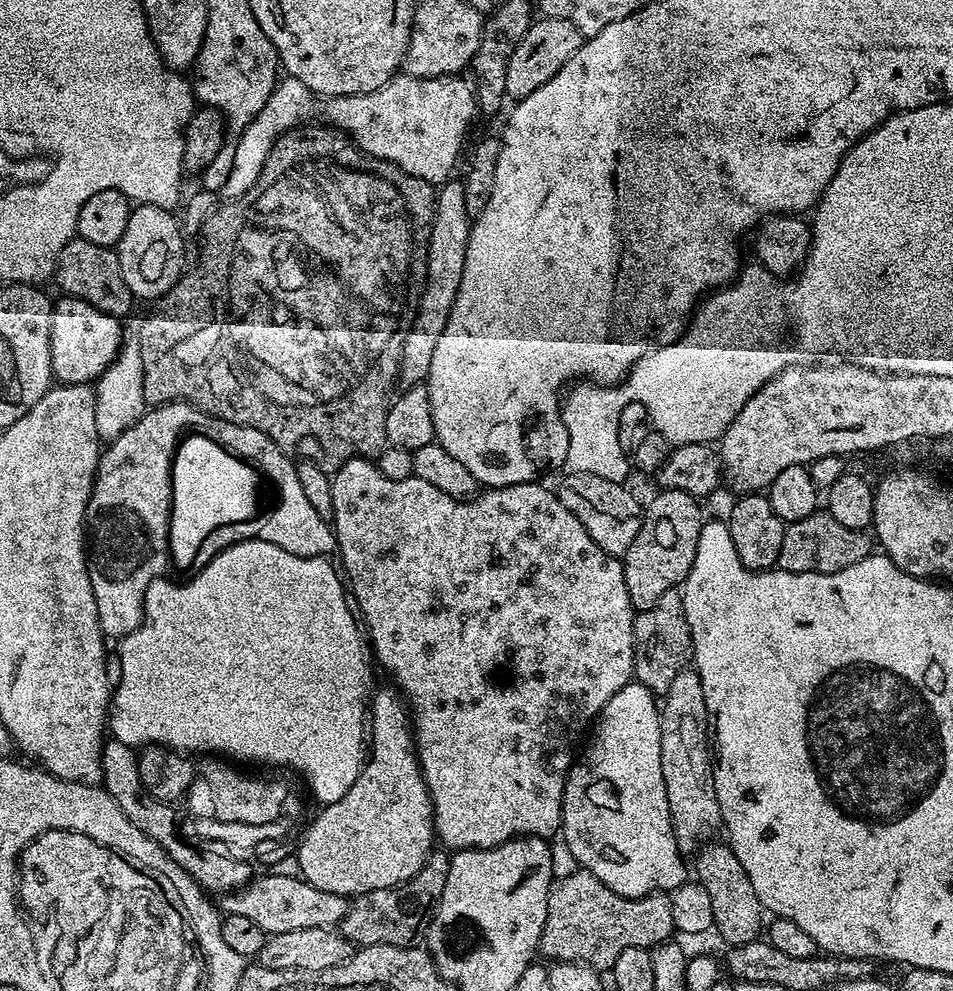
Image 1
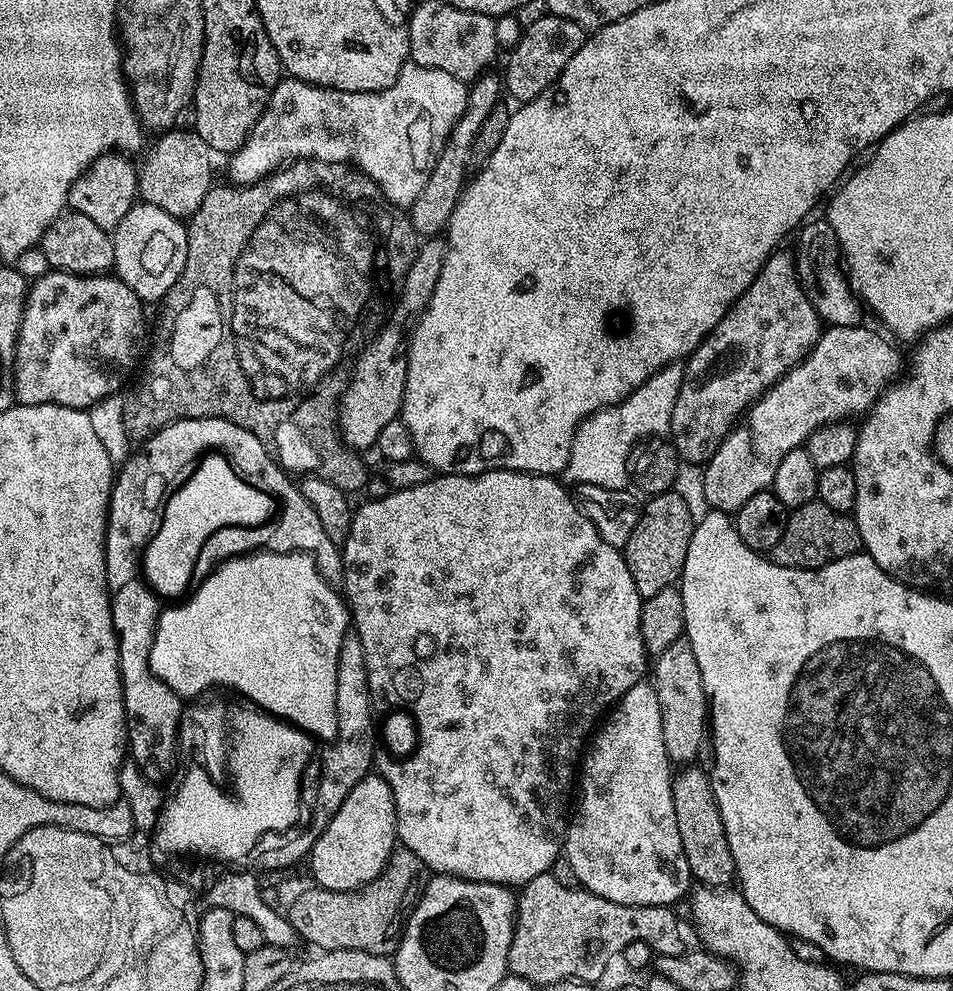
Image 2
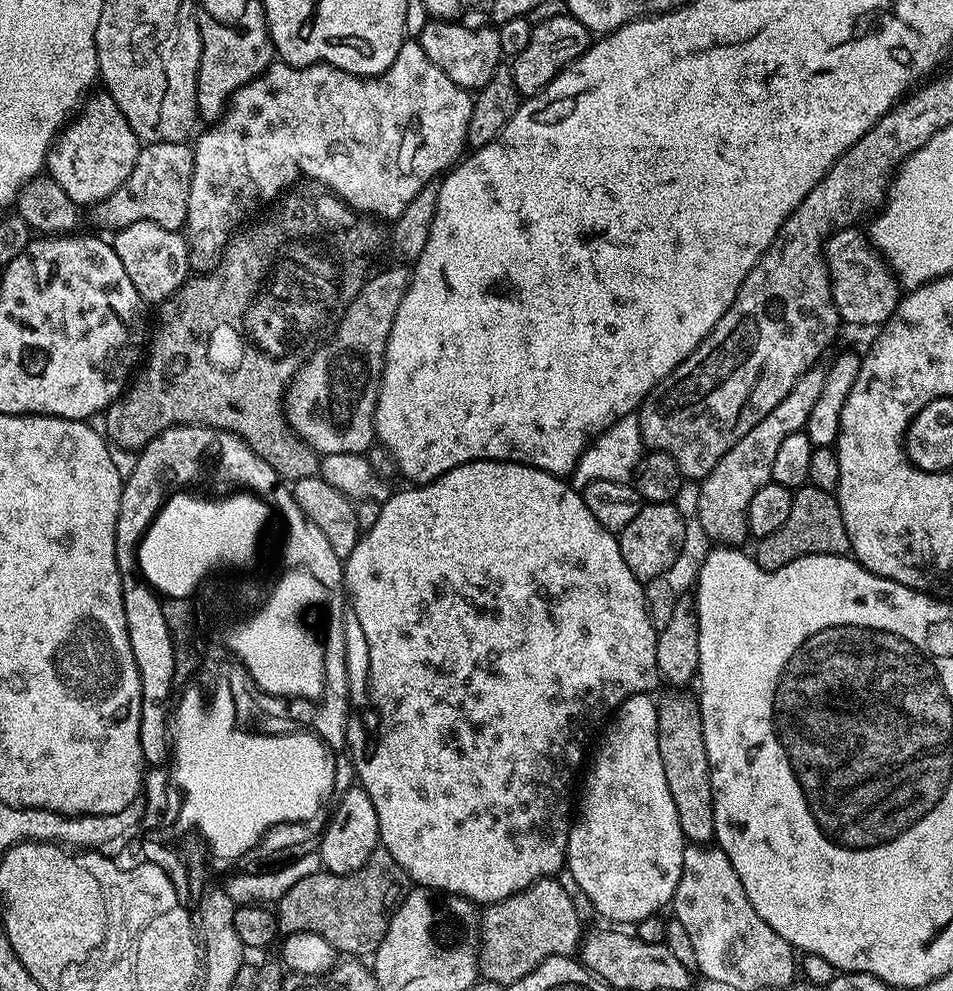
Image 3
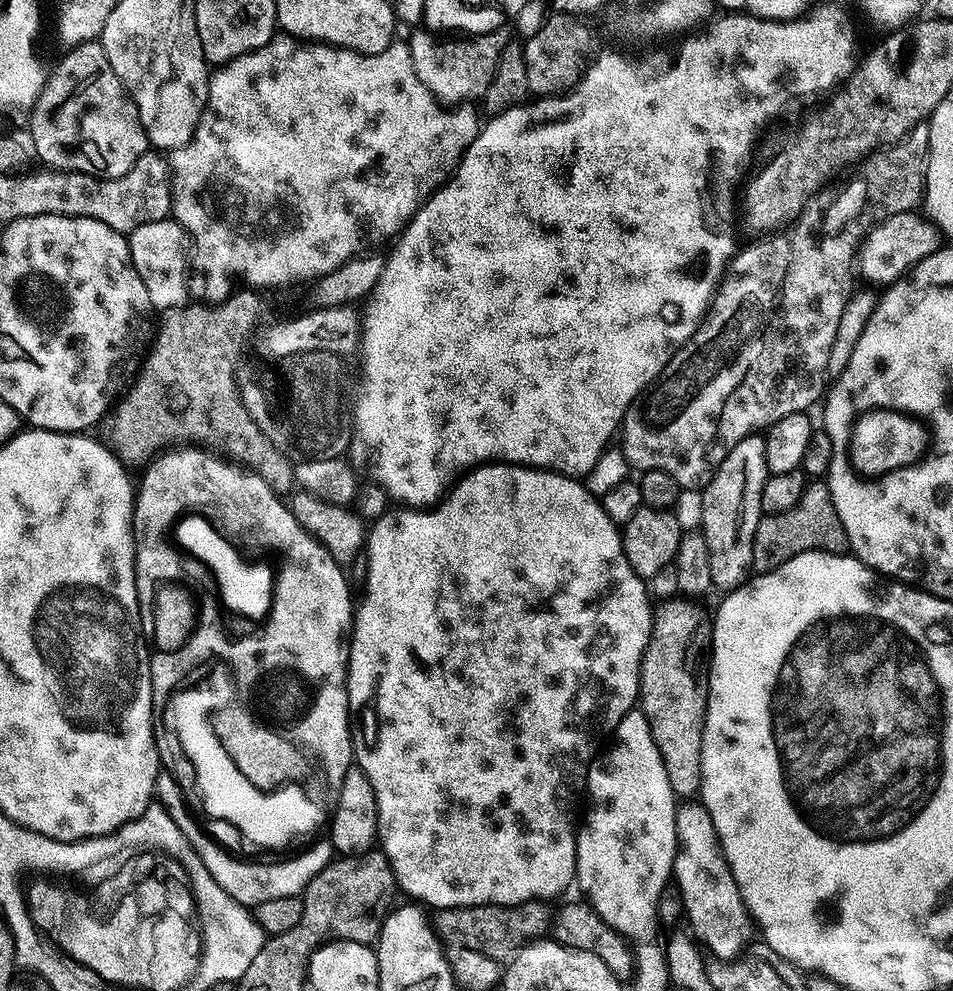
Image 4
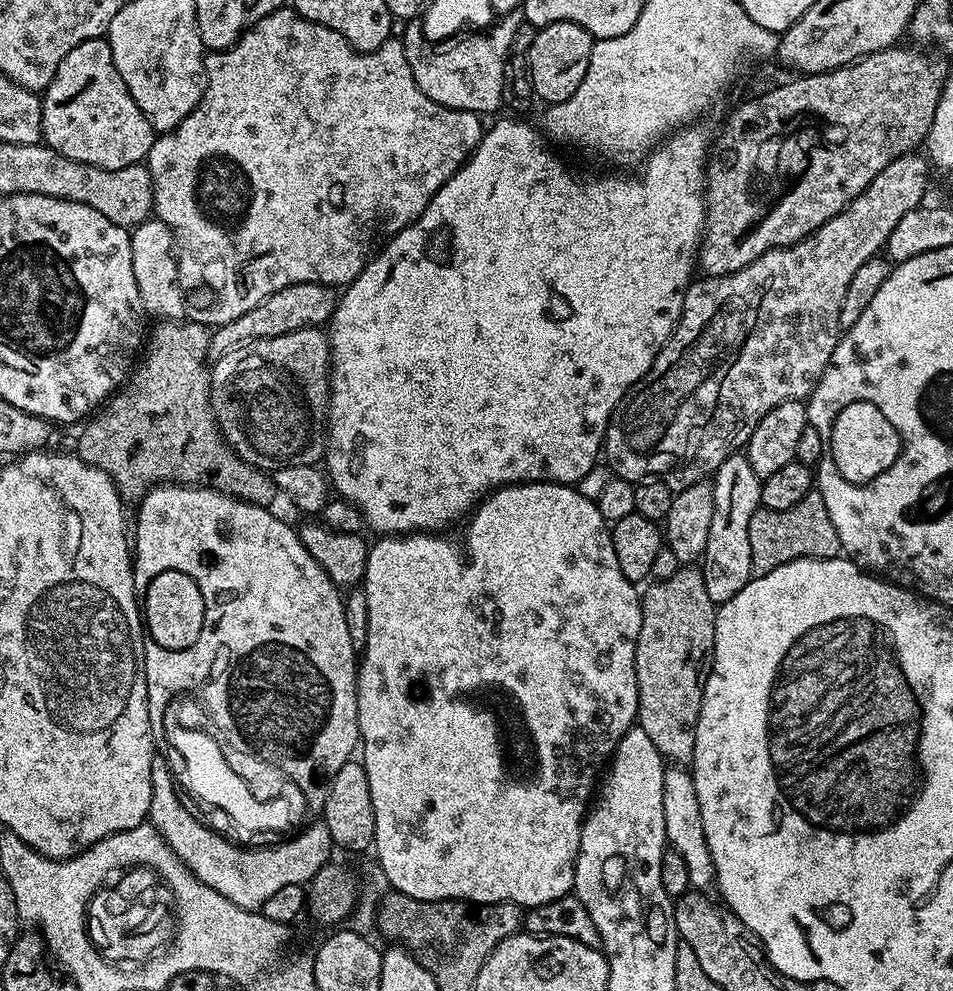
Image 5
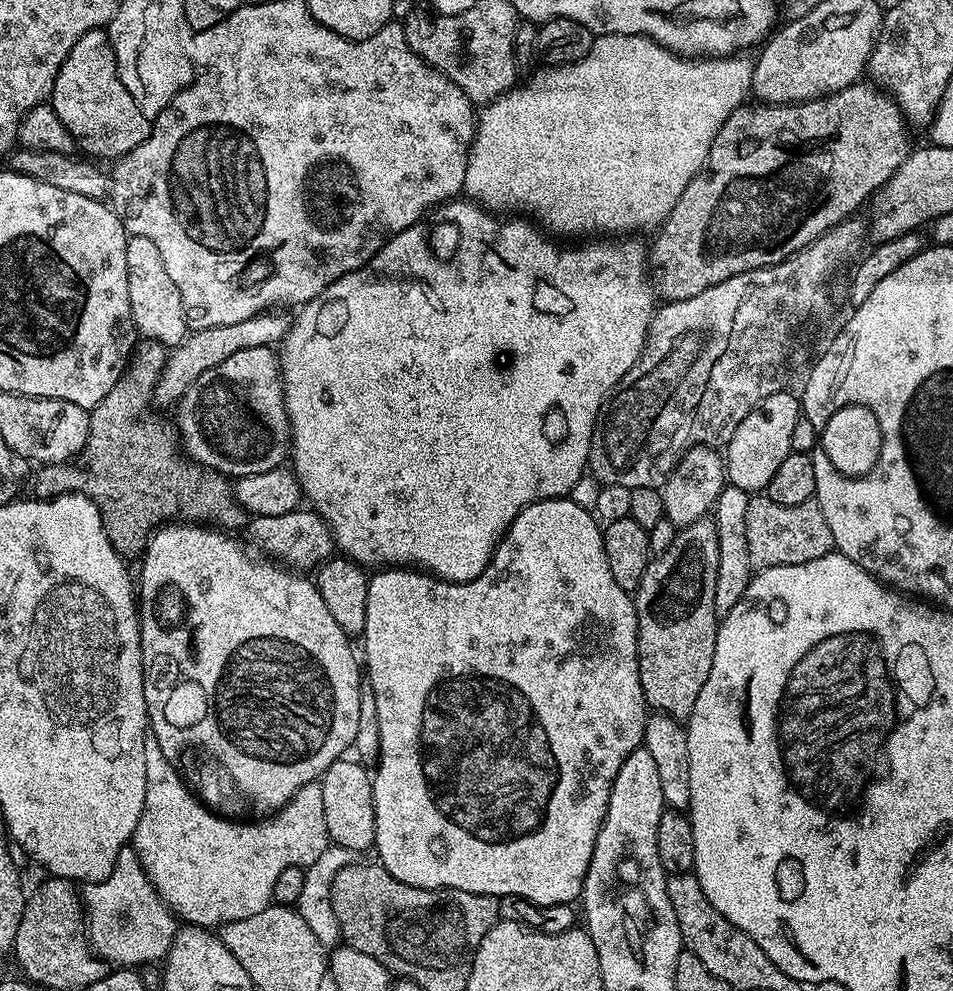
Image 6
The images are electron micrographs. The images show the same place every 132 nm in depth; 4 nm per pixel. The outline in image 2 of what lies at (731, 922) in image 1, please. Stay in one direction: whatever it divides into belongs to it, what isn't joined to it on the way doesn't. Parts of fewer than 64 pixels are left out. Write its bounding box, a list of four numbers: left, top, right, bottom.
[673,767,736,889]

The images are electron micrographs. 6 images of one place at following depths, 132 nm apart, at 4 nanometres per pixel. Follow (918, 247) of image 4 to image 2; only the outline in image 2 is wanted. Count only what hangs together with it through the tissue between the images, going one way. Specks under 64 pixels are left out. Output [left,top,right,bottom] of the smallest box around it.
[794,218,862,328]

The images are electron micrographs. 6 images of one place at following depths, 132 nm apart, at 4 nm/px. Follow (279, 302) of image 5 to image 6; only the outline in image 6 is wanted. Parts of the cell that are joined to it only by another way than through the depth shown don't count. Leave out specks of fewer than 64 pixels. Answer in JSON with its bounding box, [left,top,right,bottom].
[154,310,290,405]

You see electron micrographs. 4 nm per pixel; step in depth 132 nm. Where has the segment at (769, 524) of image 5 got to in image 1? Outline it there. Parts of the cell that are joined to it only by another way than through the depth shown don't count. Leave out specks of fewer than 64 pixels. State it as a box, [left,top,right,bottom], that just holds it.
[778,510,874,572]

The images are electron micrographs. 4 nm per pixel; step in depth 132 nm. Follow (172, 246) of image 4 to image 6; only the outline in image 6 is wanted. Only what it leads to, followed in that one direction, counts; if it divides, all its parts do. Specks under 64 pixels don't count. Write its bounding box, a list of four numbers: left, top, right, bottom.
[126,236,190,346]

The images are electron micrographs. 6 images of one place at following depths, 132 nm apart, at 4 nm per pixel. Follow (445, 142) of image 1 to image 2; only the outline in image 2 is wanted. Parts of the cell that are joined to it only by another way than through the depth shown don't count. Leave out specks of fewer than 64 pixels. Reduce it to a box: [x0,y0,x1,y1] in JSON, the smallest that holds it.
[228,62,468,210]

